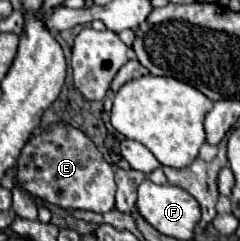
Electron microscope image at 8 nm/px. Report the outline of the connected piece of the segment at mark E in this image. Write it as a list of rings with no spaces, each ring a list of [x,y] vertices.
[[[55,123],[25,143],[17,161],[17,179],[31,195],[65,209],[107,213],[115,207],[115,179],[111,163],[103,159],[99,149],[83,131],[65,123]]]

